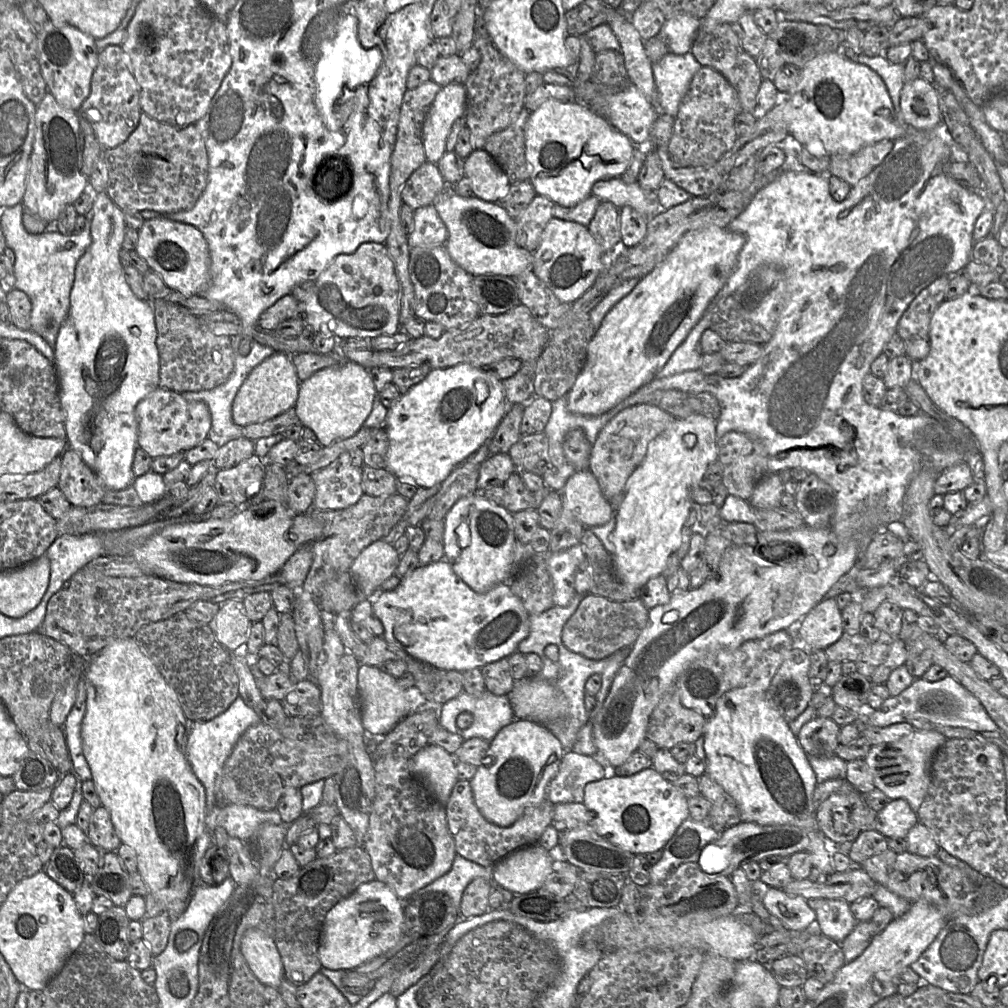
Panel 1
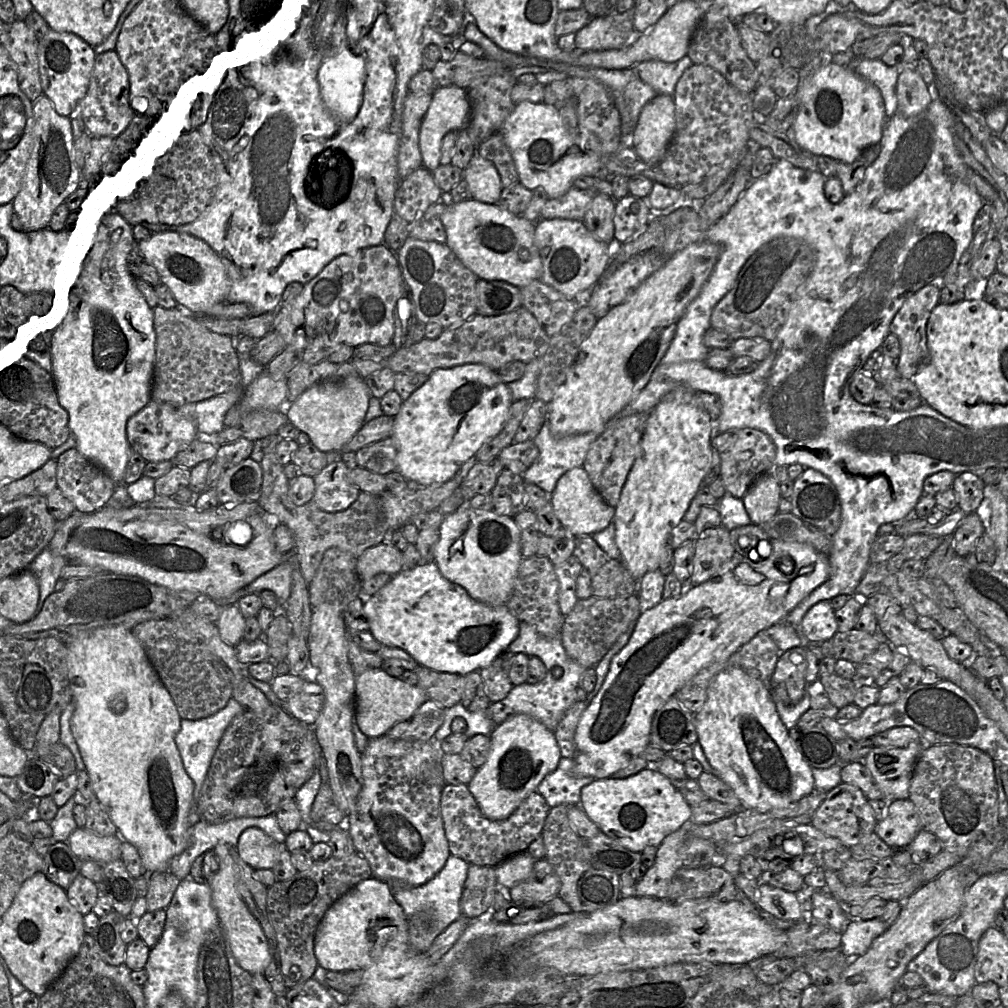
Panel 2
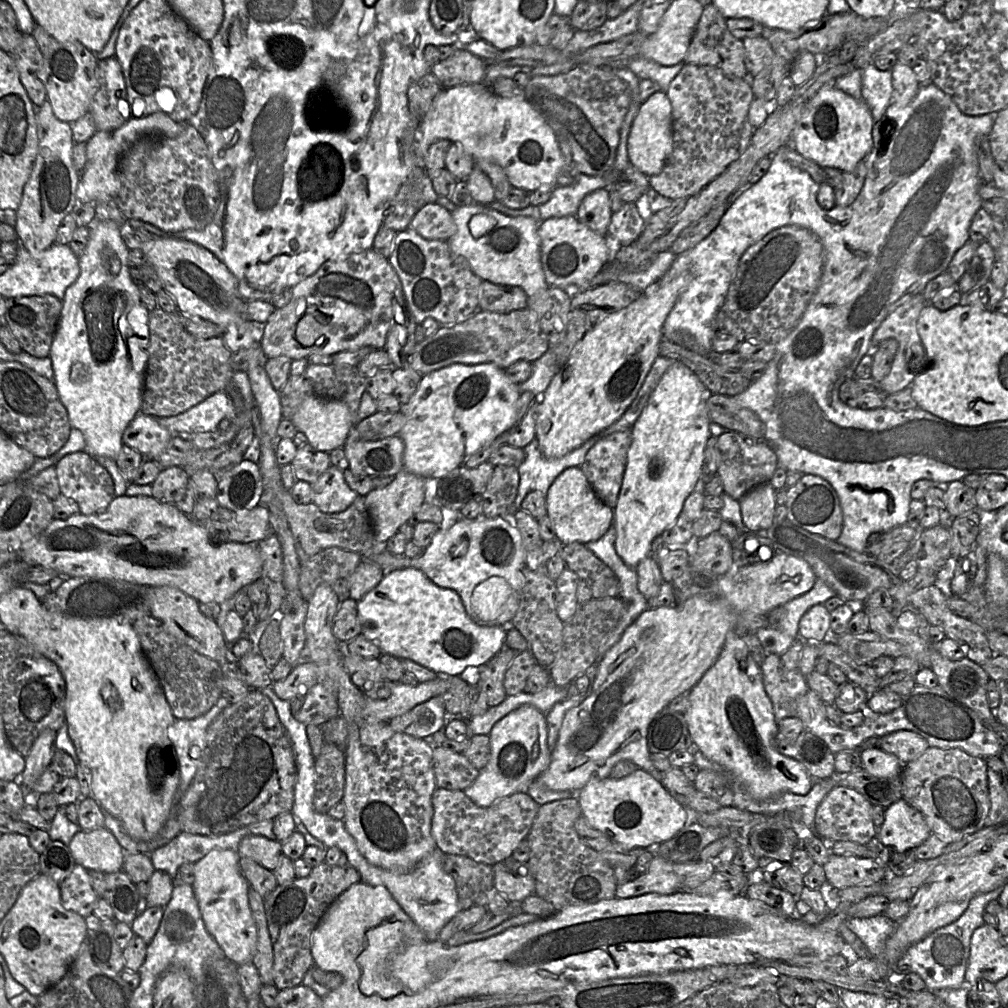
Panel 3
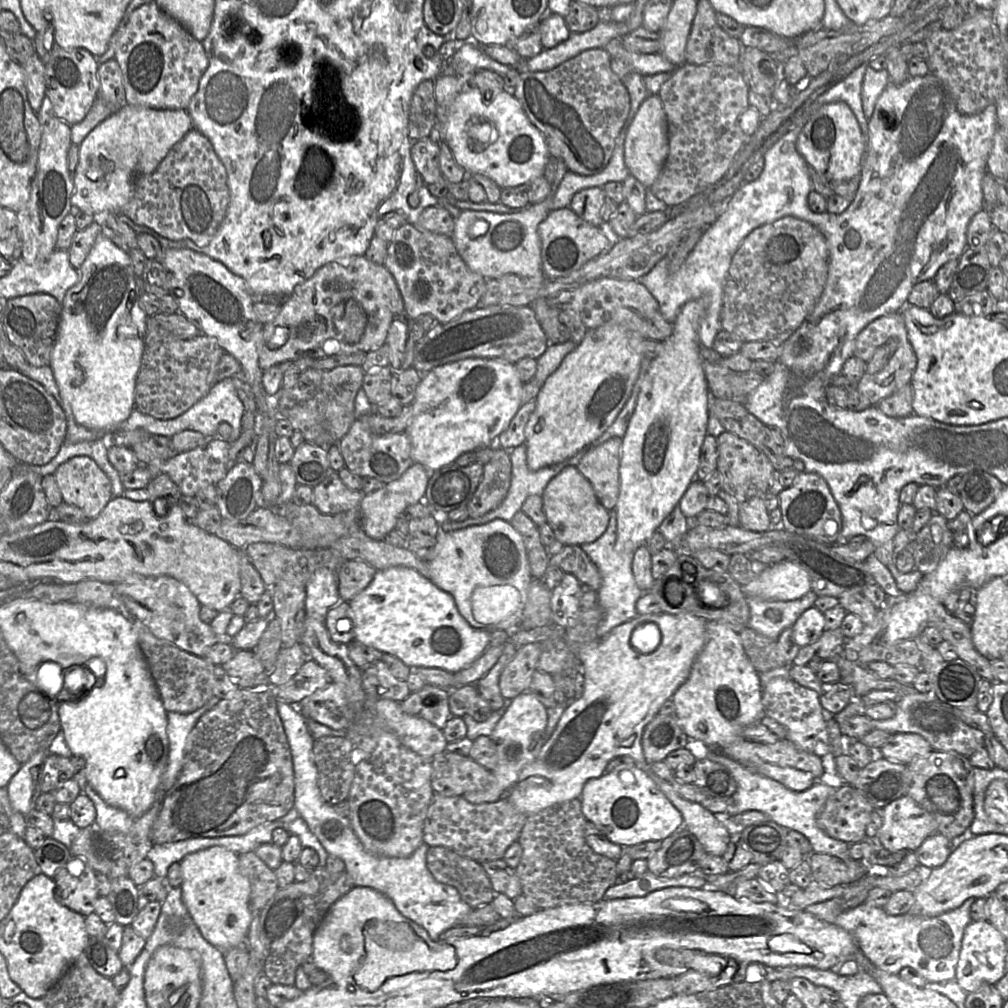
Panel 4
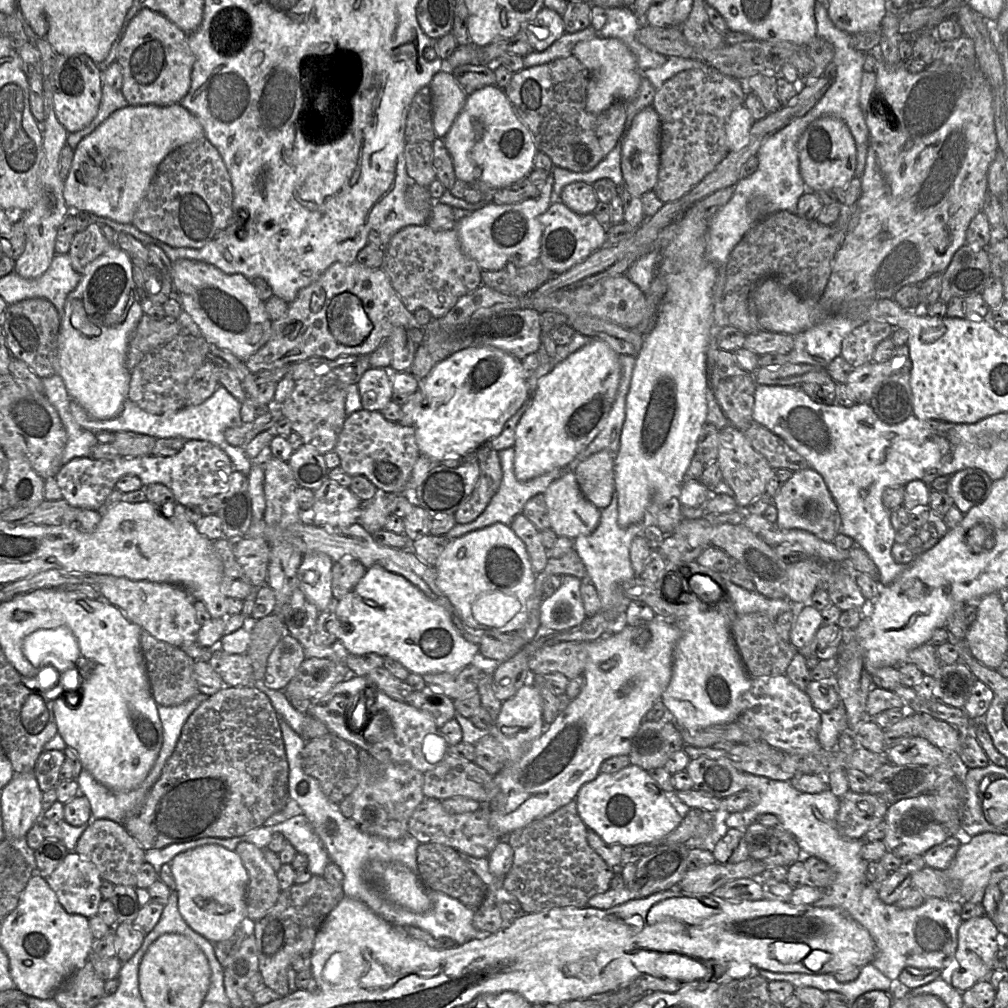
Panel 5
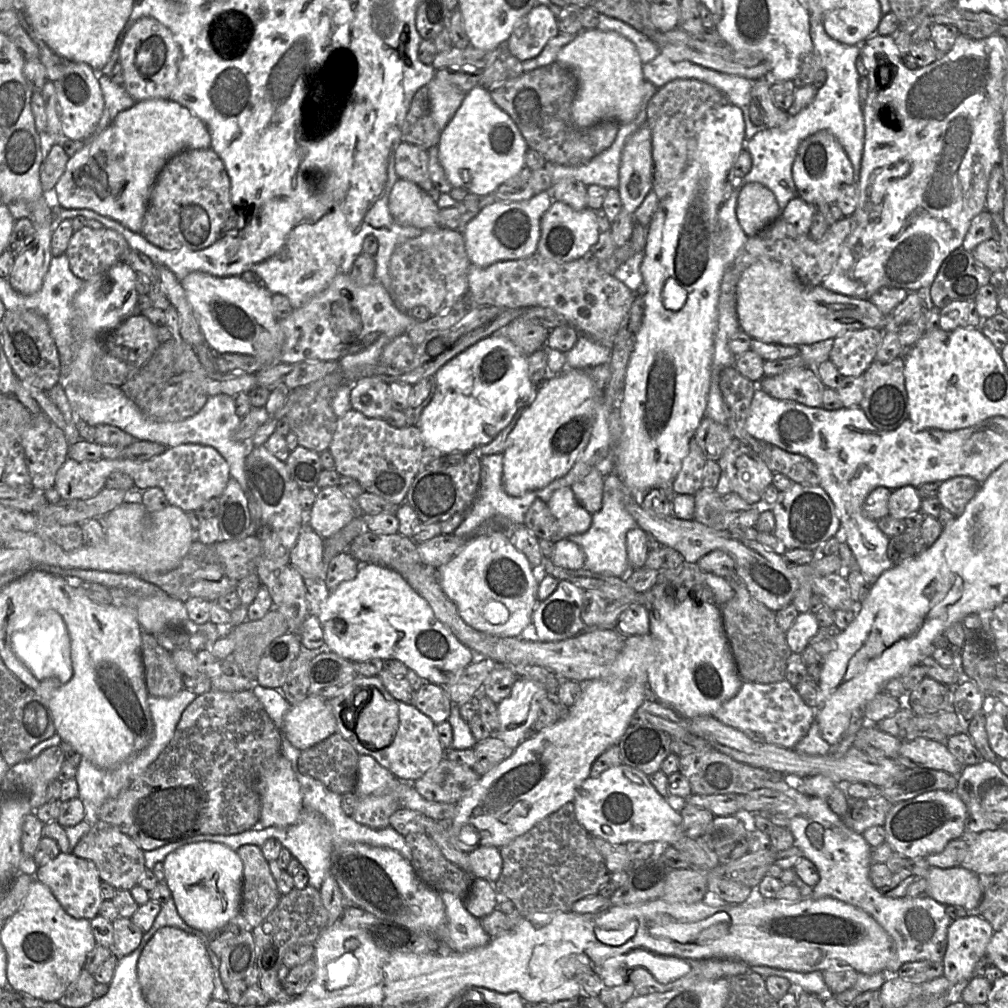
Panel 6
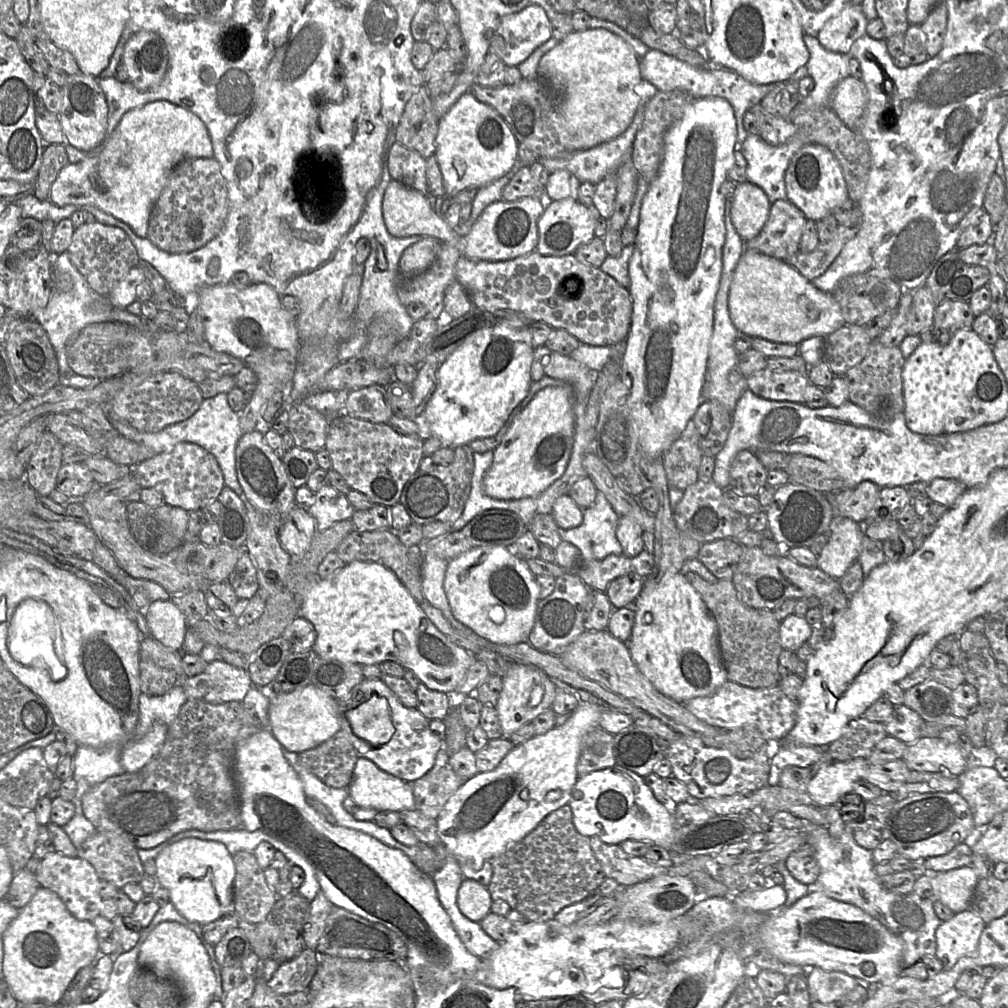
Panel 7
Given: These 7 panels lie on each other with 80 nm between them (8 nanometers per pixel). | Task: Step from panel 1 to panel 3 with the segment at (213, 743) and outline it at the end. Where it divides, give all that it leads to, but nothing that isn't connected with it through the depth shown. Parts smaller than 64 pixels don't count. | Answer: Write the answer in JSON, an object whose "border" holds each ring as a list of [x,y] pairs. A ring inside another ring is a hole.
{"border":[[[220,697],[205,714],[193,719],[176,718],[168,729],[168,735],[176,751],[180,768],[178,794],[182,795],[193,780],[199,760],[205,748],[206,730],[212,721],[231,704]]]}

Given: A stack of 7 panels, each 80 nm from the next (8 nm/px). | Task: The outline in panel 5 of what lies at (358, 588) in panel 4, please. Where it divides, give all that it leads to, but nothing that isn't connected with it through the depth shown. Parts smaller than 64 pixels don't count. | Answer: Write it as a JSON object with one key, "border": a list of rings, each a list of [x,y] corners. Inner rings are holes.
{"border":[[[343,556],[333,563],[331,589],[335,599],[350,592],[365,575],[367,568],[351,556]]]}

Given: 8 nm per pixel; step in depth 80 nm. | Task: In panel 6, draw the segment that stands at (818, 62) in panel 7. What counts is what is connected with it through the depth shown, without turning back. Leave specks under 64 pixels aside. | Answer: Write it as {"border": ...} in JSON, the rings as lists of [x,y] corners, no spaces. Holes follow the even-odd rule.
{"border":[[[810,17],[810,35],[812,38],[814,52],[820,57],[822,68],[827,73],[827,78],[824,85],[818,90],[813,101],[804,108],[799,114],[789,116],[785,124],[775,128],[759,127],[760,129],[776,129],[776,134],[779,135],[780,140],[785,140],[788,137],[799,137],[799,139],[806,139],[817,132],[828,131],[833,134],[839,143],[844,148],[849,157],[854,171],[854,183],[857,180],[859,185],[859,176],[864,151],[865,139],[865,124],[863,116],[863,107],[860,100],[859,82],[860,76],[856,69],[856,60],[860,56],[860,45],[846,45],[840,43],[831,37],[825,31],[823,19]]]}

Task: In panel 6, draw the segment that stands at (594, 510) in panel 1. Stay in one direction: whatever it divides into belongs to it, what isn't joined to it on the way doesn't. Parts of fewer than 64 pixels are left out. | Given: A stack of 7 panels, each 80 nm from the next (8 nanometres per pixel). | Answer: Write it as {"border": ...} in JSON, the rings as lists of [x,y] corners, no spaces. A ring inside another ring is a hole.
{"border":[[[571,487],[553,492],[547,506],[558,523],[562,538],[586,532],[592,523],[592,514],[577,501]]]}

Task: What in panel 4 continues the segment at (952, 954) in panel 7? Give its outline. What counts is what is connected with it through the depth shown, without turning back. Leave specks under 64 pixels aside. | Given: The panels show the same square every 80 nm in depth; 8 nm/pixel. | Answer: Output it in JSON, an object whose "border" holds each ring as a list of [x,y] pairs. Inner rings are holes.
{"border":[[[972,921],[963,933],[955,981],[967,993],[976,991],[984,982],[995,984],[1006,973],[1007,941],[988,921]]]}

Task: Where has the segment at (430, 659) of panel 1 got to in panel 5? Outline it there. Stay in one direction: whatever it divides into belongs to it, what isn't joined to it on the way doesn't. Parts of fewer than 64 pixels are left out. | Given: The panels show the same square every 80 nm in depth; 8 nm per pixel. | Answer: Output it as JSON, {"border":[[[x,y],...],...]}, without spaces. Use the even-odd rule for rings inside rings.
{"border":[[[381,566],[367,568],[356,586],[337,600],[332,612],[341,622],[337,640],[352,654],[374,652],[401,662],[410,672],[453,673],[470,665],[478,653],[478,646],[462,638],[455,628],[451,616],[442,606],[429,599],[417,586],[402,575],[388,571]]]}

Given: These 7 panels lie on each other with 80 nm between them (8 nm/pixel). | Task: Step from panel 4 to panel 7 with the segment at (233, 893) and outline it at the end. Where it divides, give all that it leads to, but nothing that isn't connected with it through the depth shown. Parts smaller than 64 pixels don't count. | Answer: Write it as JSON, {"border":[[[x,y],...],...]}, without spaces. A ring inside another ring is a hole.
{"border":[[[189,837],[165,847],[154,859],[159,885],[168,890],[170,902],[188,921],[200,925],[233,913],[233,855],[218,841]]]}

